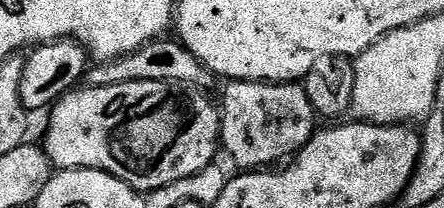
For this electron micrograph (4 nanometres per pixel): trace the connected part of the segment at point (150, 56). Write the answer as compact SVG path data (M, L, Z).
M159 38L151 44L146 44L140 50L136 50L127 56L121 56L119 60L98 62L87 71L84 77L85 83L91 88L103 88L104 86L116 86L124 82L148 82L159 80L169 84L181 84L199 90L209 89L209 84L216 80L214 73L209 72L192 54L174 38Z

